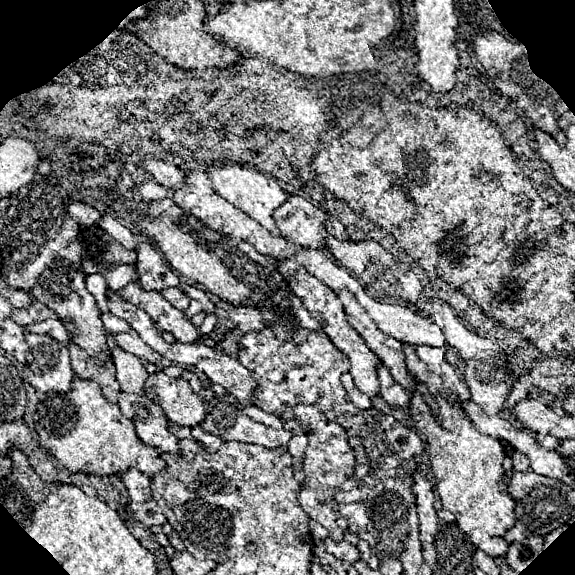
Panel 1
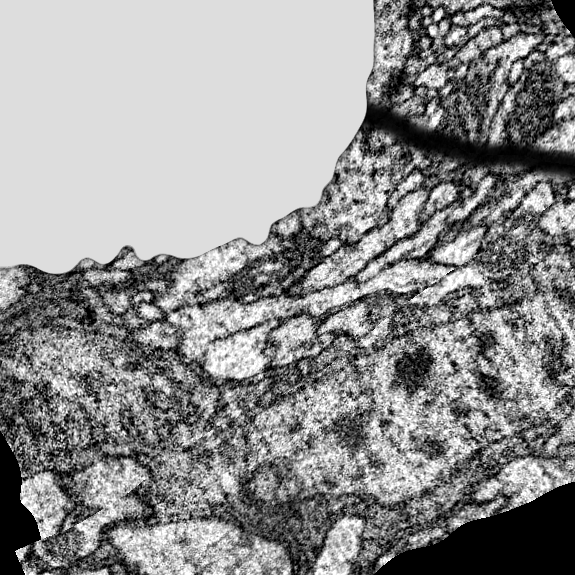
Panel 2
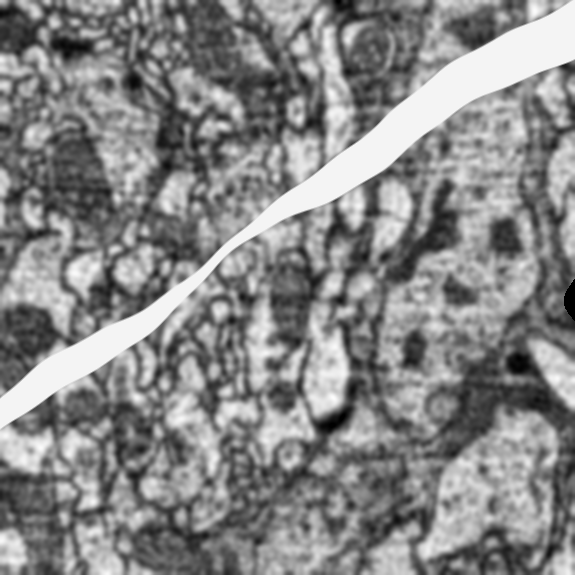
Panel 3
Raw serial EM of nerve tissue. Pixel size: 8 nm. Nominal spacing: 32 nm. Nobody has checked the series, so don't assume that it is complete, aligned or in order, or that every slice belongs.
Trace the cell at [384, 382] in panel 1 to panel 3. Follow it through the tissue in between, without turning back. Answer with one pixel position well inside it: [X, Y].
[294, 108]

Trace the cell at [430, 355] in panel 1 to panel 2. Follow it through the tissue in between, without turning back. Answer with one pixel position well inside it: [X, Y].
[461, 250]

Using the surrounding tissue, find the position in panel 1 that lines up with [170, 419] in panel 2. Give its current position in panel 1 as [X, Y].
[209, 118]

